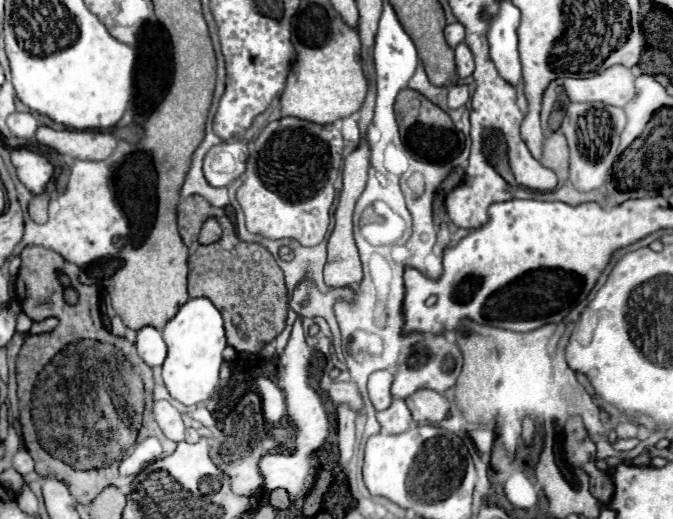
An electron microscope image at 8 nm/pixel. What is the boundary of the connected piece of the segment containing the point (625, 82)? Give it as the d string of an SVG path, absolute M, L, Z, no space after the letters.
M612 66L602 74L590 78L568 78L564 90L570 98L569 105L604 102L624 108L634 96L634 74L624 66Z

